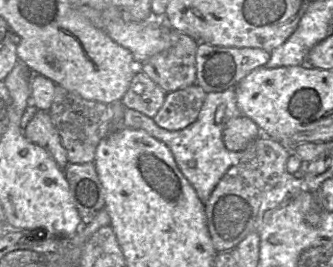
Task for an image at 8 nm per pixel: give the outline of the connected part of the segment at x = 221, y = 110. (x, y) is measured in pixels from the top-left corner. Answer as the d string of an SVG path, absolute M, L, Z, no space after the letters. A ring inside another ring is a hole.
M231 87L221 92L207 93L197 120L182 130L163 129L153 118L126 107L123 127L143 130L163 142L172 152L181 173L195 189L200 201L205 204L220 179L230 167L238 163L242 155L241 151L228 150L222 139L222 130L226 122L241 115L243 114L237 107L235 88Z

